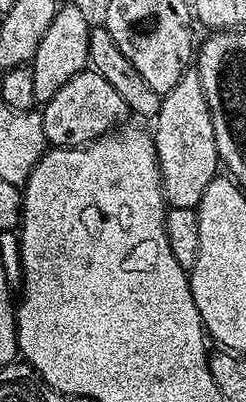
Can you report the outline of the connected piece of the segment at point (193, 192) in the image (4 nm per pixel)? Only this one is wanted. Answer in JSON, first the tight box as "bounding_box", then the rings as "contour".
{"bounding_box":[153,72,221,209],"contour":[[[198,72],[183,73],[181,79],[177,79],[177,87],[162,94],[159,114],[153,118],[153,125],[163,200],[173,209],[195,209],[205,187],[221,169],[211,108],[205,99],[205,87],[201,87]]]}

